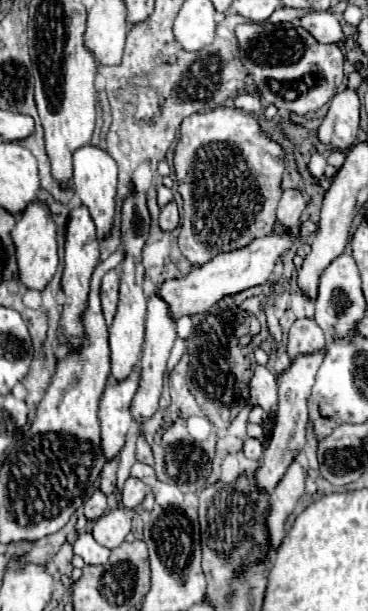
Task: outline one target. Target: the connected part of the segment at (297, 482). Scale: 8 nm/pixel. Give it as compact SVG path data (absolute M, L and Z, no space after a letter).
M293 463L285 473L285 477L275 487L275 491L269 495L269 501L271 501L269 539L273 541L273 549L279 547L285 537L283 523L299 503L299 495L303 493L303 487L305 487L305 469Z

